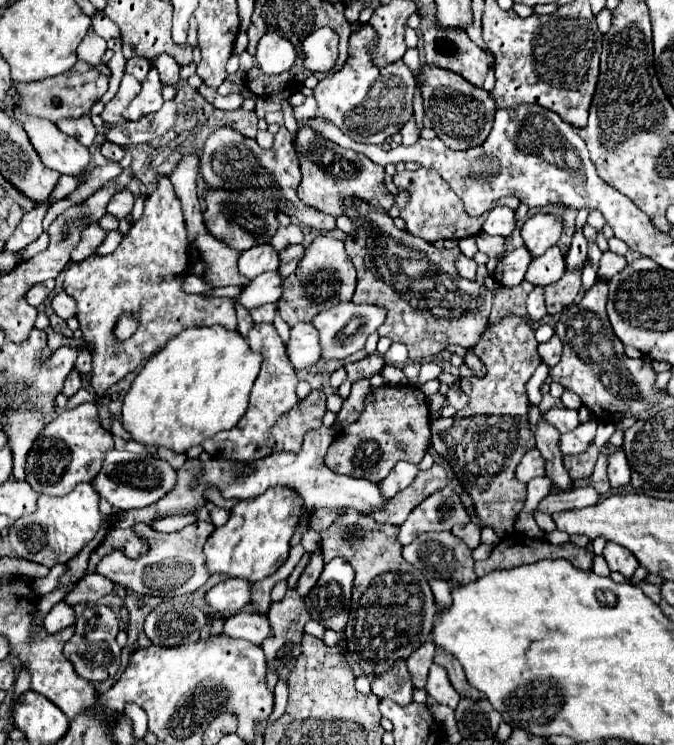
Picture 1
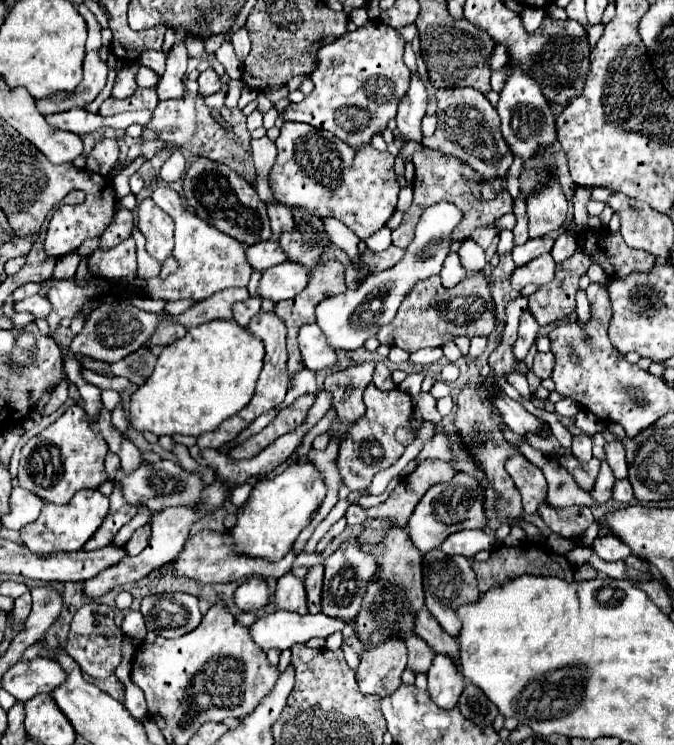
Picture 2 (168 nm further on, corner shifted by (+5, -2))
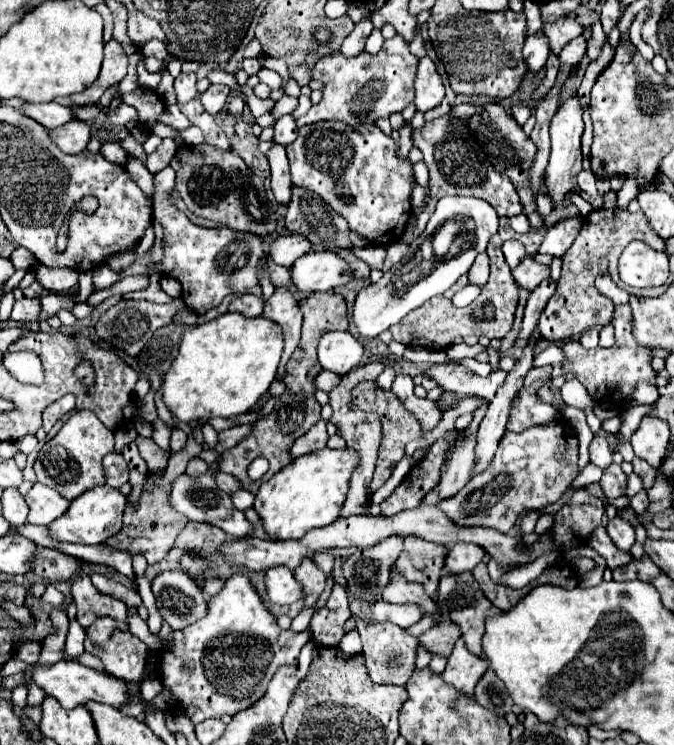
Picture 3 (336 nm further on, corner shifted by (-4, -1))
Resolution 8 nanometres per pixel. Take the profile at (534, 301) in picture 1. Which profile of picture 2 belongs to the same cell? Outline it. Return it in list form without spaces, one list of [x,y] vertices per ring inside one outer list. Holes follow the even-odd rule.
[[[526,310],[526,314],[520,318],[518,340],[516,340],[516,344],[514,344],[514,358],[516,358],[516,362],[524,362],[530,346],[532,346],[532,344],[536,342],[536,338],[538,338],[538,328],[540,328],[540,326],[534,322],[534,318],[532,318],[532,316],[528,314],[528,310]]]

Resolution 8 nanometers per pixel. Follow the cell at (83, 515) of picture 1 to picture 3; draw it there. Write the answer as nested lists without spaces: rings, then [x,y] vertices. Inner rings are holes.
[[[109,485],[93,487],[87,493],[79,495],[75,501],[71,501],[67,513],[63,513],[63,517],[57,517],[47,527],[49,535],[53,541],[59,541],[59,543],[81,543],[81,545],[103,543],[121,529],[125,505],[127,505],[127,497],[123,493],[119,493],[117,489],[113,489]]]

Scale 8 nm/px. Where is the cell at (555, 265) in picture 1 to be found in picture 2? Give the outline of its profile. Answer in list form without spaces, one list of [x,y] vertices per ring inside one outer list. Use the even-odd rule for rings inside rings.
[[[542,254],[538,258],[534,258],[532,262],[514,268],[514,272],[510,276],[510,286],[520,292],[528,284],[536,284],[536,286],[548,284],[554,278],[554,266],[556,266],[556,262],[552,260],[552,256]]]

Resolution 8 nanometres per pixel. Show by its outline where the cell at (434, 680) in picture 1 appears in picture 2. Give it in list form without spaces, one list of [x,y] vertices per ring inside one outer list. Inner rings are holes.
[[[436,654],[428,670],[428,692],[436,706],[450,710],[464,690],[464,676],[448,654]]]

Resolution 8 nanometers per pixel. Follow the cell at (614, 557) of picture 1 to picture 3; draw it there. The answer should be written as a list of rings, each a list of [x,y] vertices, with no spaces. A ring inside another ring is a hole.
[[[615,517],[607,523],[607,533],[621,551],[629,551],[635,545],[635,529],[621,517]]]

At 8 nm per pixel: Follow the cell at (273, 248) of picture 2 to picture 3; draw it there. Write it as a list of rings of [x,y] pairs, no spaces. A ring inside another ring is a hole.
[[[279,235],[269,243],[269,257],[273,263],[291,267],[295,259],[305,255],[311,249],[311,243],[299,235]]]

